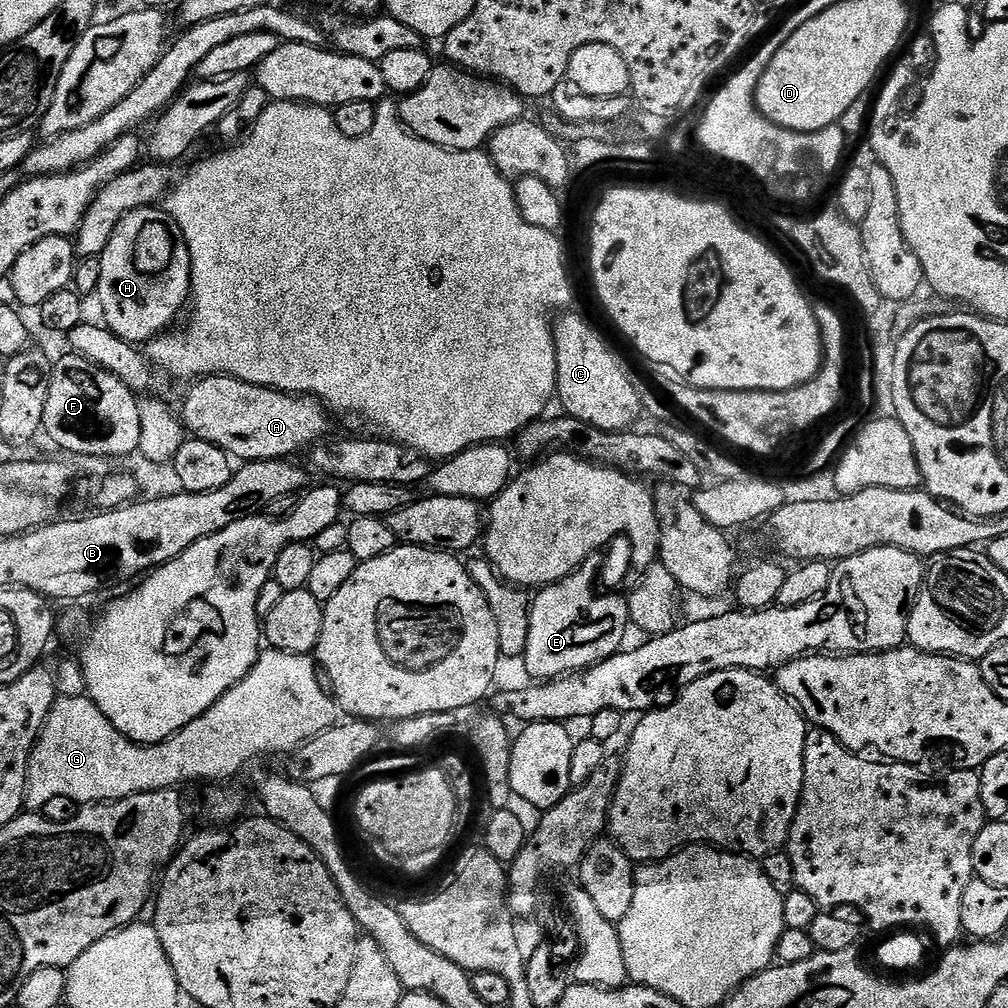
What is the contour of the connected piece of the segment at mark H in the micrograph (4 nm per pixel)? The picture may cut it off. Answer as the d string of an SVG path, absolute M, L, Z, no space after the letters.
M153 206L150 208L139 208L133 212L127 212L122 218L122 222L118 222L118 226L114 230L114 234L110 238L110 242L106 246L106 250L98 257L100 264L100 281L97 282L96 288L100 291L100 308L104 311L103 323L113 332L119 340L126 340L129 344L137 346L147 345L156 339L157 336L167 333L173 327L172 324L176 320L176 315L180 311L185 311L186 305L189 303L192 295L192 263L190 262L190 250L184 241L184 232L172 221L172 215L163 207Z

